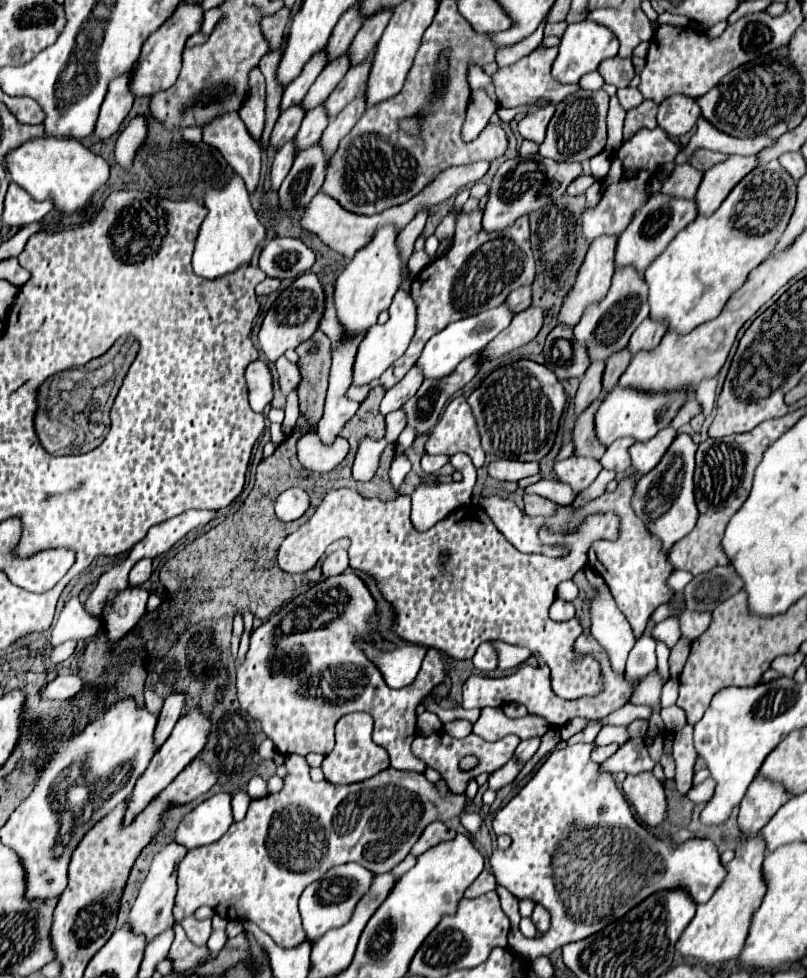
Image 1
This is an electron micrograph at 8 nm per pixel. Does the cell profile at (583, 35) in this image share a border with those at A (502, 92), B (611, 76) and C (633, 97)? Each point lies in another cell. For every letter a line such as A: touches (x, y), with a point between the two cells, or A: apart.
A: touches (554, 77)
B: touches (605, 59)
C: apart

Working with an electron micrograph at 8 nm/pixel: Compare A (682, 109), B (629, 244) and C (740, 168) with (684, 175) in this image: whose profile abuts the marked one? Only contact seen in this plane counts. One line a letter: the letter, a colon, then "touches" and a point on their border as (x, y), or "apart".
A: apart
B: touches (674, 197)
C: touches (697, 186)

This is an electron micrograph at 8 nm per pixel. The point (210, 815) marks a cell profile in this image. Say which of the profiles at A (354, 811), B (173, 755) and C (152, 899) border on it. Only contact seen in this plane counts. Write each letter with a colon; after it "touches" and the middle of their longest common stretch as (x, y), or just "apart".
A: touches (213, 841)
B: apart
C: touches (182, 844)

